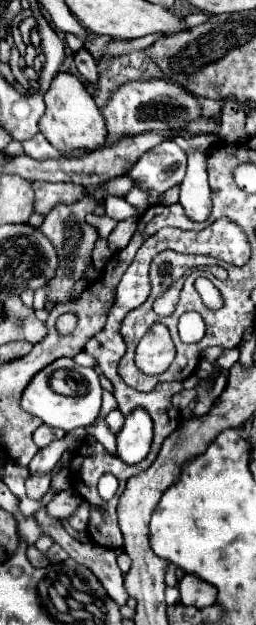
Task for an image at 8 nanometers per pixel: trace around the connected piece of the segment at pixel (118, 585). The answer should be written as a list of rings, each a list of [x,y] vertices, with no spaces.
[[[39,509],[35,513],[35,517],[37,517],[37,523],[43,527],[43,531],[49,537],[53,537],[53,541],[59,543],[69,553],[71,559],[89,567],[89,571],[101,581],[101,585],[107,589],[109,597],[117,605],[127,603],[129,595],[123,587],[123,573],[117,567],[115,551],[111,551],[109,547],[101,547],[97,543],[81,543],[81,541],[73,539],[55,519],[45,517],[45,509]]]

